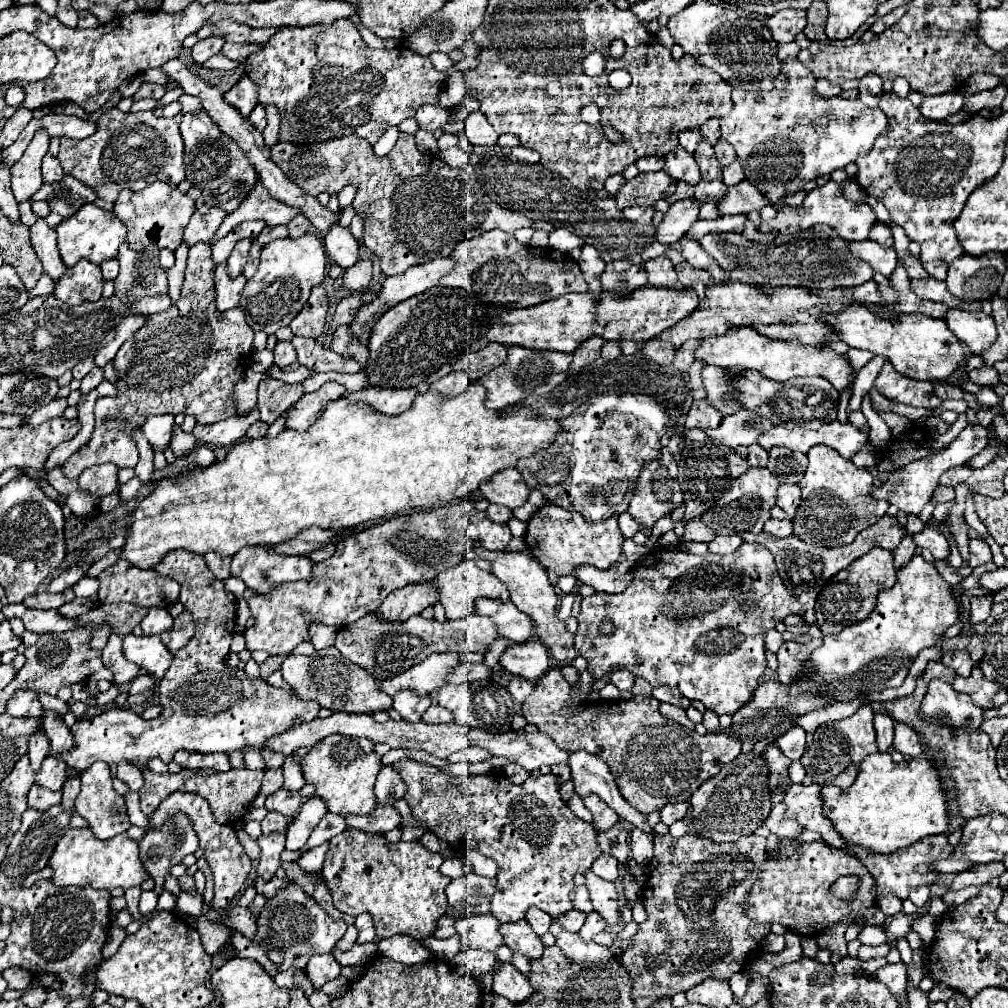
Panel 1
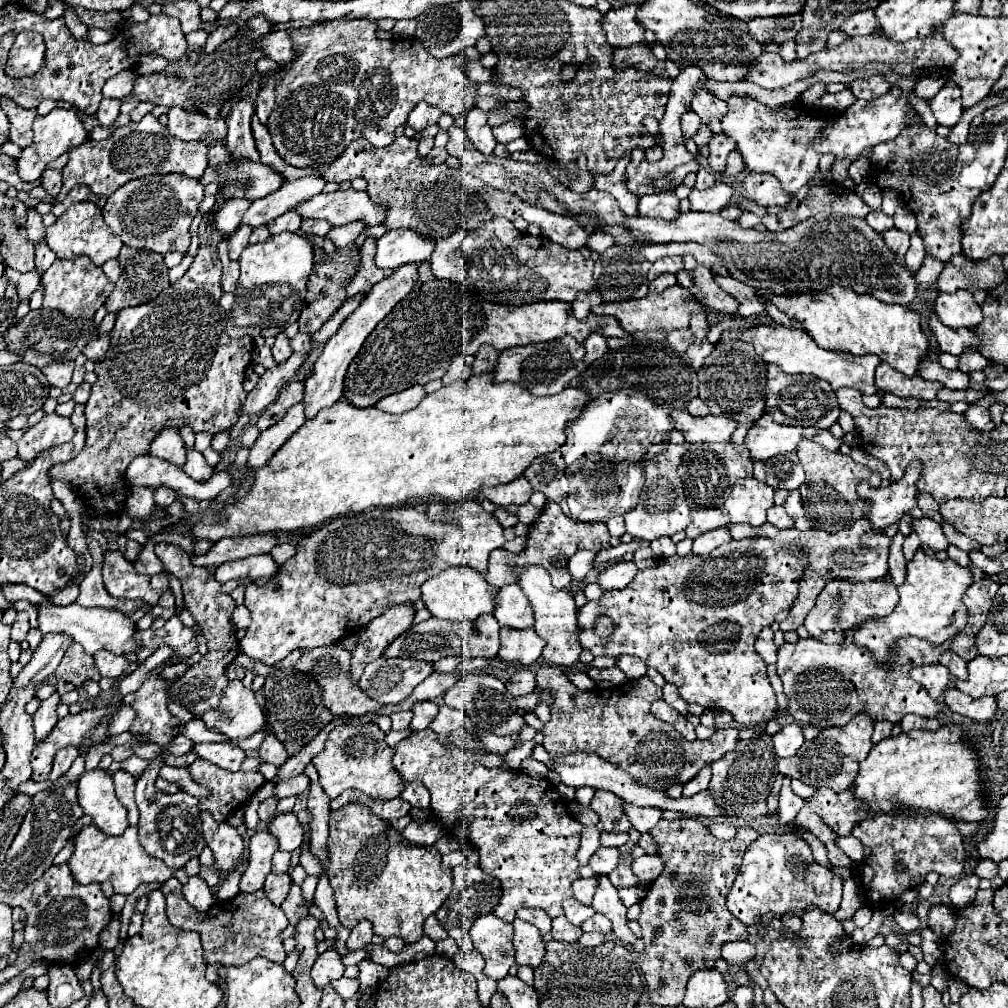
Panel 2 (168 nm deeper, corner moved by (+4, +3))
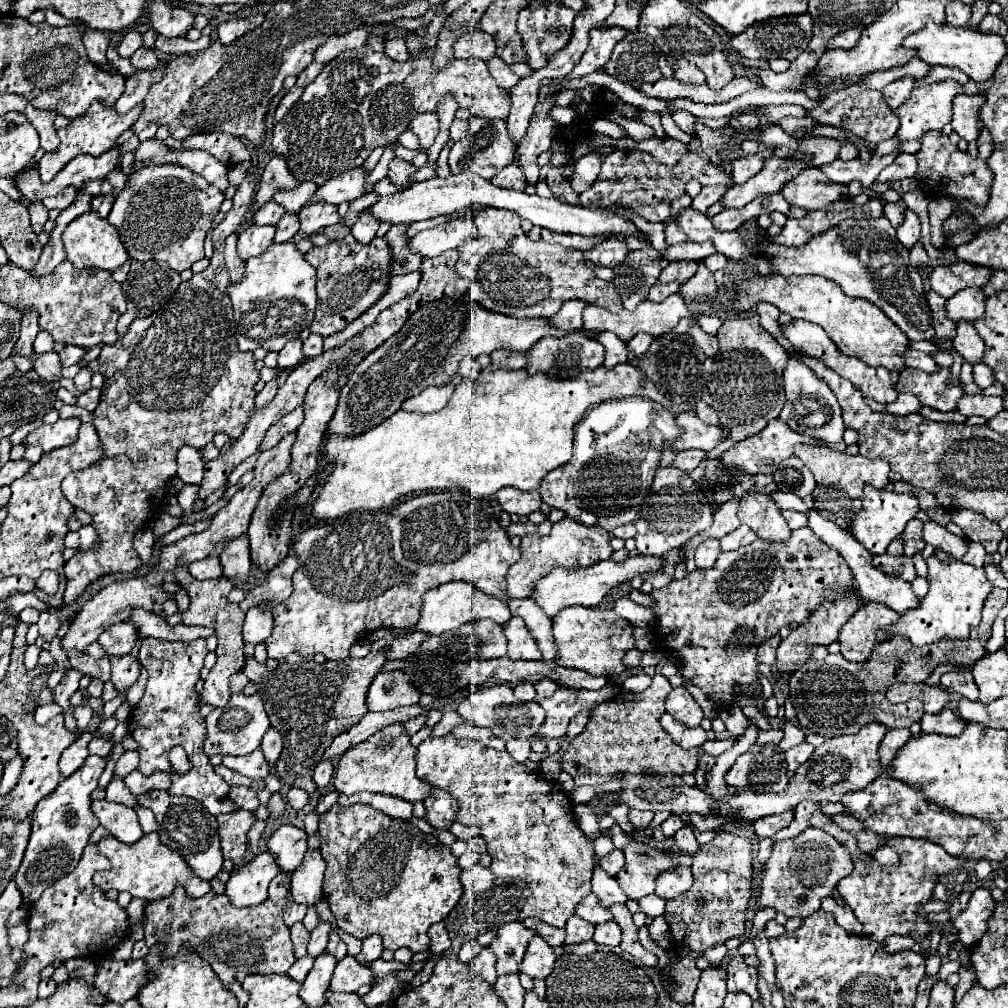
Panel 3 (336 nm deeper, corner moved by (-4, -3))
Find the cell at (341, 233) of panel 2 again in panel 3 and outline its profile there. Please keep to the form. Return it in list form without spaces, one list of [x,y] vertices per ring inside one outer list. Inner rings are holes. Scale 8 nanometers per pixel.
[[[362,212],[356,220],[356,224],[352,226],[352,236],[360,242],[360,244],[368,244],[374,236],[376,236],[376,230],[380,226],[380,220],[376,216],[372,216],[372,212]]]

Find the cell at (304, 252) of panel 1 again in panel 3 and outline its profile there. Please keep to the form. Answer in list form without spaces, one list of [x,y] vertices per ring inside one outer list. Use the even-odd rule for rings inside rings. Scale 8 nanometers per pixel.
[[[294,242],[272,244],[262,256],[246,260],[244,278],[228,286],[228,296],[234,306],[238,348],[244,352],[256,348],[278,352],[288,340],[298,338],[314,318],[318,304],[316,268],[304,260],[304,254],[296,250]]]

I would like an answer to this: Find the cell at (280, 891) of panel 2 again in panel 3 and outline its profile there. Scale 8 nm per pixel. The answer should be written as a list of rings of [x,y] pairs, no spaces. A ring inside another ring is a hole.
[[[288,900],[288,908],[284,910],[284,924],[286,924],[288,928],[292,928],[296,922],[302,922],[302,918],[306,916],[306,910],[308,910],[308,908],[296,904],[294,900]]]

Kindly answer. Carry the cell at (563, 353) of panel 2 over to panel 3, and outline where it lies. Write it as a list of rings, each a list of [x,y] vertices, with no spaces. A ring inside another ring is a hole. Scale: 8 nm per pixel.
[[[570,332],[566,336],[544,336],[544,340],[538,340],[536,346],[528,352],[528,374],[550,374],[558,378],[572,378],[580,374],[582,370],[594,370],[604,362],[604,346],[596,338],[586,338],[582,332]]]

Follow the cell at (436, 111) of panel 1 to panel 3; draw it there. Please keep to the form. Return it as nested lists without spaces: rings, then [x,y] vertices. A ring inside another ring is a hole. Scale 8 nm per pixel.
[[[420,114],[412,120],[410,130],[420,138],[422,148],[430,148],[438,134],[438,118],[436,114]]]

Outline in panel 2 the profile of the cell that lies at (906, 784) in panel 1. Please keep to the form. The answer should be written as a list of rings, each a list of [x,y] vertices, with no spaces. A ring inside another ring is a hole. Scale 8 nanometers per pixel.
[[[946,726],[946,728],[938,728],[936,732],[914,730],[912,734],[890,736],[874,744],[868,758],[860,762],[860,772],[852,788],[854,788],[854,798],[870,804],[872,816],[890,814],[890,816],[918,818],[918,816],[934,814],[934,816],[944,816],[948,820],[954,818],[956,822],[978,822],[988,816],[988,812],[984,810],[982,786],[978,780],[980,780],[978,778],[978,756],[964,742],[964,734],[958,726]]]

